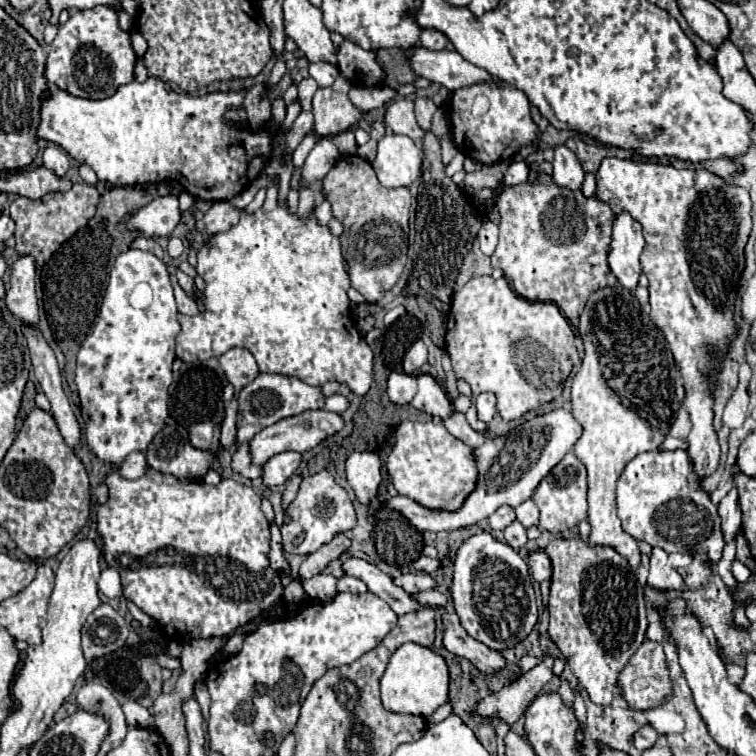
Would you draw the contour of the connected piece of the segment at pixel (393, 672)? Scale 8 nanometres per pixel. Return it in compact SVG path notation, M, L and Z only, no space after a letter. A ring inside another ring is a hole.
M404 643L390 657L388 667L380 679L382 703L392 713L412 713L430 717L440 705L448 701L448 667L446 661L428 647L416 643Z

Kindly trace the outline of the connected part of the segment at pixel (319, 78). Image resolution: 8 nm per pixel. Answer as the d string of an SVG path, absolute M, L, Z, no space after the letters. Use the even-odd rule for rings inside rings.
M324 61L310 65L310 77L314 77L320 87L330 87L334 83L334 79L338 77L338 73L340 71L334 65L324 63Z

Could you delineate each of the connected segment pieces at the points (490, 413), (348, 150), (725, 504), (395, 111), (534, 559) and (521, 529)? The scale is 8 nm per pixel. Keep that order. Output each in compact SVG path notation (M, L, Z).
M480 393L476 397L476 409L478 409L478 419L484 423L490 423L492 417L496 415L496 397L494 393Z
M348 129L344 133L338 133L332 137L332 143L338 147L340 155L354 155L356 153L356 139L354 139L354 131Z
M732 487L724 499L718 505L718 513L722 517L722 531L724 531L724 539L730 541L736 537L738 529L740 529L740 503L738 503L738 491L736 487Z
M396 97L386 105L386 127L394 133L408 135L414 141L422 141L424 131L414 117L414 97Z
M532 549L528 551L530 557L530 575L542 583L542 581L550 581L552 577L552 565L550 565L550 557L546 555L544 549Z
M514 521L512 525L508 525L504 531L504 539L508 541L508 545L512 549L522 549L526 543L528 543L528 537L526 537L526 527L520 523L520 521Z

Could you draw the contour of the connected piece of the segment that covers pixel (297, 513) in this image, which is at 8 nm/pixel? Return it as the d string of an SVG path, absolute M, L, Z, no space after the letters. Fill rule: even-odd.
M326 469L302 479L296 499L284 509L284 517L288 517L288 523L282 523L280 527L282 549L286 553L298 555L310 555L318 551L322 545L330 543L336 533L348 531L356 525L356 513L352 501L348 499L348 493L334 481L332 473Z

